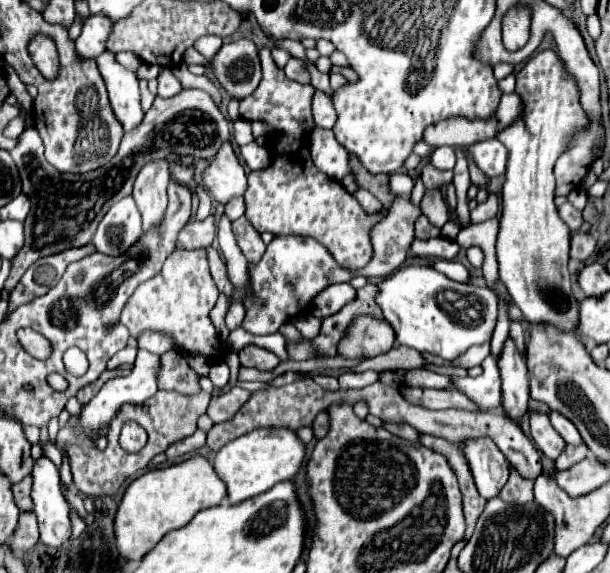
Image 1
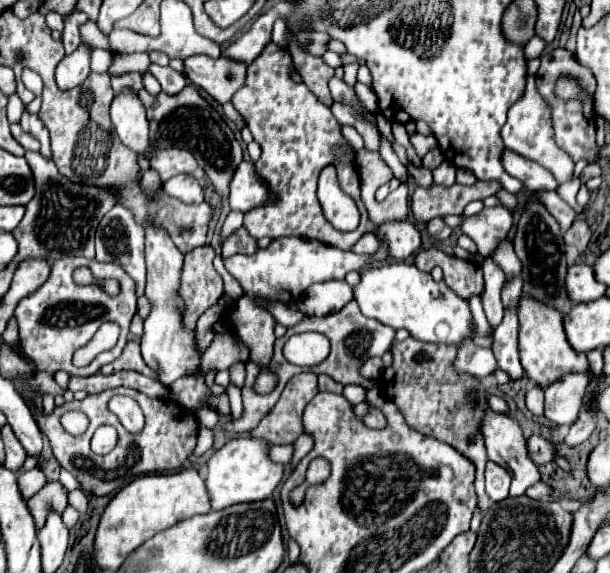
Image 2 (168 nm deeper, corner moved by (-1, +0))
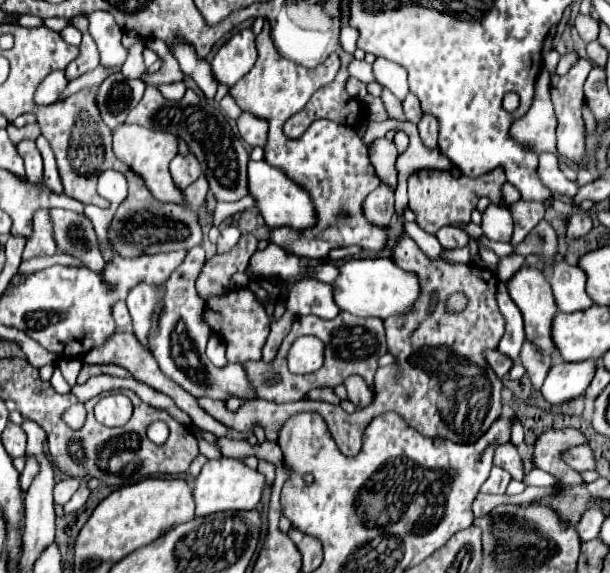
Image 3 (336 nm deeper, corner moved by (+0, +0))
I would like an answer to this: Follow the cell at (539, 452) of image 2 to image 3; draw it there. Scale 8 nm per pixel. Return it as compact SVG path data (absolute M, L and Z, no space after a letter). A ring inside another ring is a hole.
M572 446L566 450L566 464L574 470L594 470L594 452L588 446Z

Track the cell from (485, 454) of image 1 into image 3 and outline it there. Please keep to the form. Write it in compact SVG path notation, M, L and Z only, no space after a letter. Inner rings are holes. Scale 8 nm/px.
M494 466L488 480L482 484L482 490L484 494L504 494L508 484L510 484L510 474L506 474L506 470L502 470L500 466Z

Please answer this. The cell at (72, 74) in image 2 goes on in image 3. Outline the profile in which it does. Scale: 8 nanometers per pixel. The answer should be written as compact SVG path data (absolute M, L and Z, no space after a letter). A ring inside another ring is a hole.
M54 70L38 86L38 90L34 94L34 100L38 104L52 104L54 100L60 98L60 94L66 90L66 86L68 86L66 72L64 70Z

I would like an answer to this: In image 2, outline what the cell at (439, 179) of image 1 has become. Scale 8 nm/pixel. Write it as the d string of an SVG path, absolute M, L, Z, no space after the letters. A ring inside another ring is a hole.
M435 146L435 148L431 148L431 150L425 154L423 166L429 168L429 170L435 170L443 160L445 160L445 158L443 158L443 152L439 150L439 146Z

